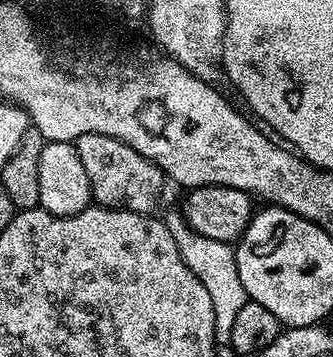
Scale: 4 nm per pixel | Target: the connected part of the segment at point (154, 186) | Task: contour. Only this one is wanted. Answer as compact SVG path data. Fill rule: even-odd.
M85 133L73 144L80 155L80 163L84 163L84 171L88 171L90 196L97 204L106 209L123 208L147 215L155 212L154 208L162 197L164 182L164 174L158 166L132 147L120 143L120 139L108 135Z

